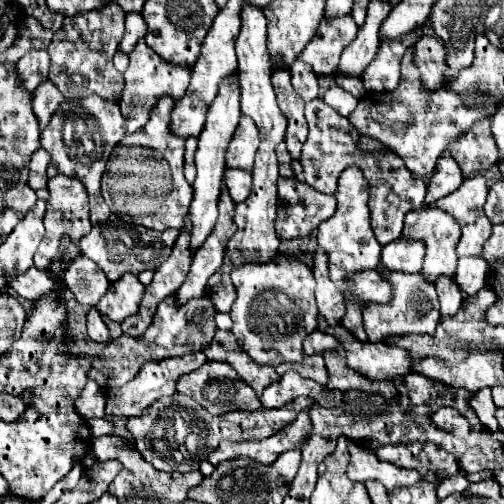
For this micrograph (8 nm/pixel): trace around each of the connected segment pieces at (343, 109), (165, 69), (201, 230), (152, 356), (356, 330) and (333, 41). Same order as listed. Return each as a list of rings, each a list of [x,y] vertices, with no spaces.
[[[332,84],[332,86],[326,90],[324,102],[330,104],[330,106],[332,106],[338,114],[342,114],[342,116],[348,116],[348,114],[356,108],[356,104],[358,104],[358,100],[356,100],[352,94],[348,94],[346,90],[338,88],[336,84]]]
[[[138,42],[136,48],[130,52],[130,66],[124,72],[126,86],[120,98],[120,110],[126,120],[126,134],[134,134],[140,130],[148,120],[152,108],[158,104],[162,96],[170,96],[174,102],[182,100],[186,94],[186,88],[190,84],[190,70],[188,68],[174,68],[162,60],[158,60],[158,54],[152,52],[152,48],[146,46],[146,42]]]
[[[228,76],[226,80],[220,82],[218,96],[208,108],[208,118],[204,124],[202,134],[198,136],[198,150],[196,150],[196,168],[198,176],[194,180],[194,200],[190,206],[190,250],[196,250],[202,246],[206,236],[212,232],[216,218],[218,218],[218,198],[220,198],[220,184],[224,176],[224,154],[226,154],[226,144],[232,140],[232,134],[238,126],[242,112],[240,112],[240,84],[234,80],[234,76]]]
[[[204,296],[202,300],[192,300],[186,304],[186,308],[174,308],[174,298],[166,298],[158,304],[158,310],[154,314],[152,324],[140,337],[132,337],[122,334],[120,338],[114,338],[106,344],[100,356],[92,360],[92,366],[88,370],[88,378],[96,380],[102,388],[114,388],[130,382],[140,366],[148,360],[164,360],[164,358],[176,358],[184,354],[198,352],[202,346],[210,344],[216,324],[214,324],[214,306],[210,304],[210,298]]]
[[[346,300],[346,314],[342,318],[342,326],[348,328],[358,340],[366,342],[366,332],[362,326],[362,304],[354,302],[354,300]]]
[[[350,14],[340,18],[322,18],[314,38],[296,58],[310,64],[318,76],[330,76],[336,72],[340,54],[354,40],[356,32],[358,26]]]

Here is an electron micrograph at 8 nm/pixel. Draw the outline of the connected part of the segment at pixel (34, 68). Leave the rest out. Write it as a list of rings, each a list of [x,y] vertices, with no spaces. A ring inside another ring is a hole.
[[[28,52],[18,64],[18,72],[22,72],[22,80],[26,80],[26,90],[34,90],[42,80],[46,80],[46,72],[50,68],[50,56],[42,52]]]

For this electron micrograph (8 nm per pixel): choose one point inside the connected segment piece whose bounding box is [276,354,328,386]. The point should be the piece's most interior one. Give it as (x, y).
(313, 367)

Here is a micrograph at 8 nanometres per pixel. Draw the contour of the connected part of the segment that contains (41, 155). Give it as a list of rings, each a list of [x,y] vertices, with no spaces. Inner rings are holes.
[[[44,148],[34,152],[34,156],[30,160],[30,178],[28,178],[28,184],[30,184],[32,190],[46,188],[46,182],[48,182],[46,168],[48,168],[48,164],[50,164],[50,154]]]

